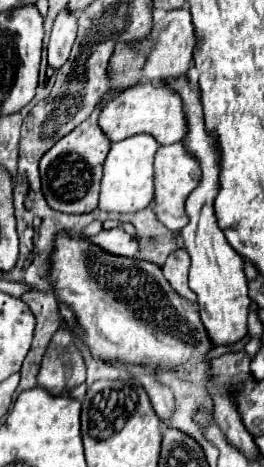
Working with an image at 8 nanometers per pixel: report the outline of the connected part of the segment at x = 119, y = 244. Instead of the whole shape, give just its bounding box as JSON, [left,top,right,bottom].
[90,229,138,257]

